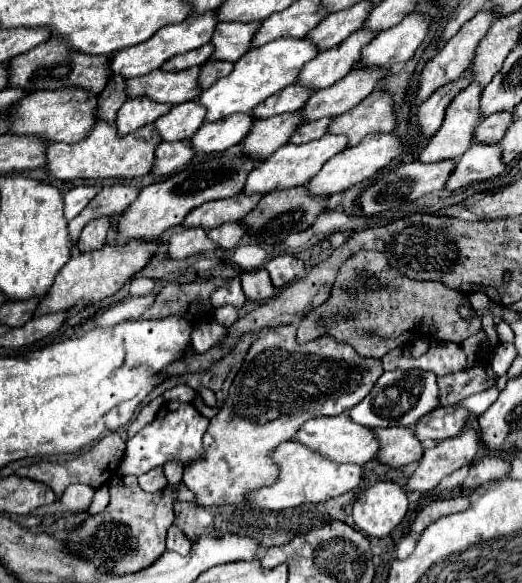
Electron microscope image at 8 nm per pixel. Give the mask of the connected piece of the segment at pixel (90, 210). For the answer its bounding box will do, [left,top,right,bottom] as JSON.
[68,183,140,243]

